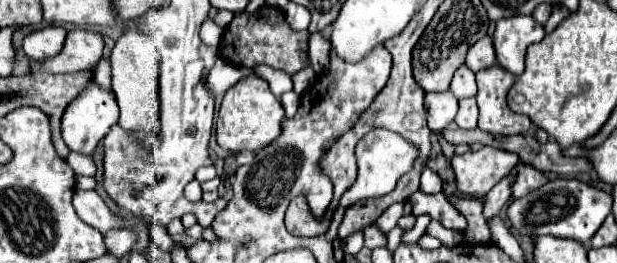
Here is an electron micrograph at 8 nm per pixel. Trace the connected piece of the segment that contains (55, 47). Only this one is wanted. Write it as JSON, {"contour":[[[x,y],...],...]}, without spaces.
{"contour":[[[46,26],[34,30],[24,38],[24,52],[32,62],[54,58],[62,50],[64,38],[66,38],[66,28],[62,26]]]}

